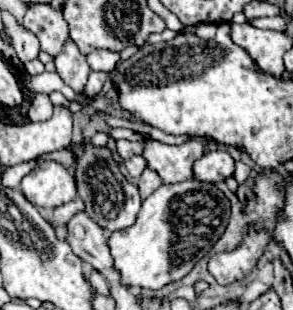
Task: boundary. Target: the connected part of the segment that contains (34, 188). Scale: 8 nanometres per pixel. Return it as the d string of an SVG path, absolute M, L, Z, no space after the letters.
M42 162L22 180L24 196L42 210L54 210L76 196L74 174L60 162Z

